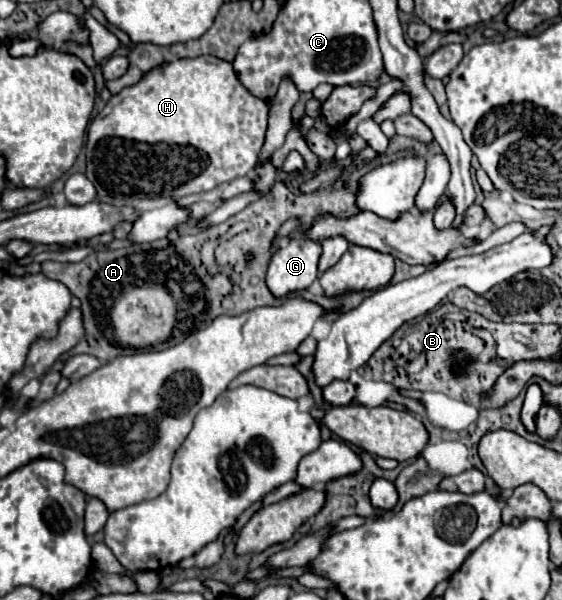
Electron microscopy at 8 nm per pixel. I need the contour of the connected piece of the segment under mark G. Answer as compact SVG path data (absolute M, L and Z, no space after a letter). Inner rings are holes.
M291 238L287 246L279 248L267 270L267 288L275 298L299 292L311 286L317 278L317 262L321 244L307 238Z

